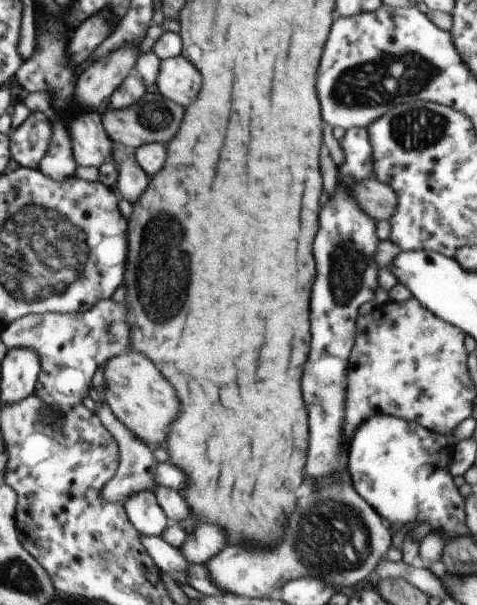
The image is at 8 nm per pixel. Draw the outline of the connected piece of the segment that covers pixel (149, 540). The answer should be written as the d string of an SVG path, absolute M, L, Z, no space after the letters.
M140 534L140 541L162 572L166 571L177 583L187 583L191 563L177 547L172 547L162 536L148 537Z

